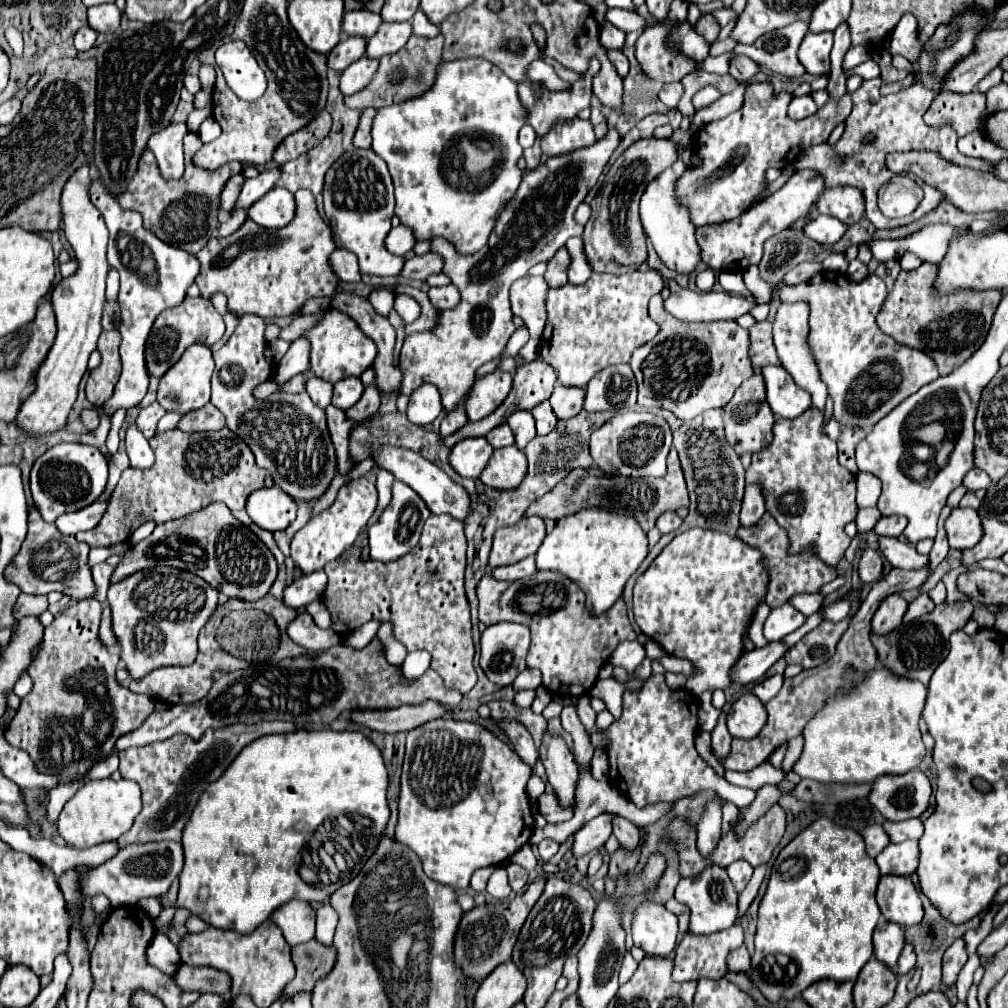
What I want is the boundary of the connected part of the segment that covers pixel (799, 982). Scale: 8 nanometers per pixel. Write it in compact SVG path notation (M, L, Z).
M819 818L797 834L777 856L767 892L759 904L759 920L755 932L755 954L751 958L749 978L769 1002L793 1000L811 982L831 978L837 982L855 982L861 968L873 956L871 934L881 916L875 902L875 886L879 868L865 854L865 842L853 828L833 824L829 818Z

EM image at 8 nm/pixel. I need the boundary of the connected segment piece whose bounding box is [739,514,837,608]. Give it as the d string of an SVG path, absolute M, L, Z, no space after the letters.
M765 514L755 526L751 528L739 528L739 538L743 542L747 542L749 546L755 546L761 550L763 554L763 566L767 570L769 582L767 582L767 596L765 602L771 608L777 608L781 604L785 604L793 594L799 592L819 592L819 588L831 580L837 578L835 568L823 566L823 562L819 562L819 558L815 558L813 554L799 554L799 556L789 556L787 554L787 546L789 546L789 538L787 532L783 528L779 528L779 524Z

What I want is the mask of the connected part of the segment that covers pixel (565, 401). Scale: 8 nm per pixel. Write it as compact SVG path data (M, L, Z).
M557 384L549 402L553 406L553 412L559 420L567 420L575 414L581 412L583 408L583 400L585 400L585 390L583 388L567 388Z

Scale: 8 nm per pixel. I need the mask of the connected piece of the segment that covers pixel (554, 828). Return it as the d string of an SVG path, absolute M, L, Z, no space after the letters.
M581 770L579 782L577 782L577 808L575 808L573 818L569 822L563 822L563 824L545 824L545 828L539 828L539 830L533 832L531 840L535 842L535 838L537 840L551 838L555 842L563 842L567 836L575 834L575 830L579 830L585 822L589 822L591 818L595 818L595 816L603 813L619 814L637 824L637 826L649 826L649 824L657 822L659 818L663 818L665 814L669 814L671 808L673 808L673 804L675 802L671 802L671 804L651 804L651 806L645 806L645 808L638 808L627 796L619 792L617 788L613 788L609 782L599 782L591 774L587 774L585 770Z

